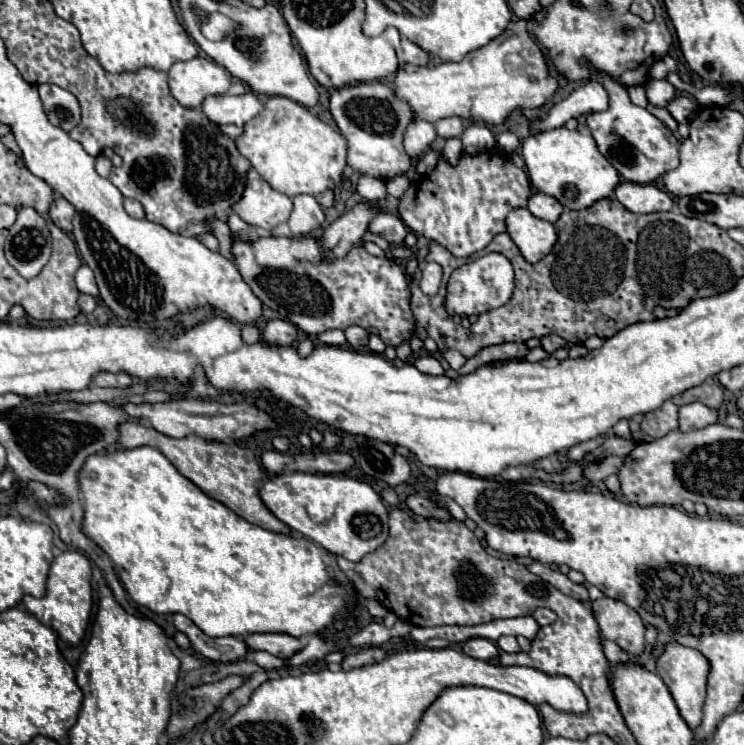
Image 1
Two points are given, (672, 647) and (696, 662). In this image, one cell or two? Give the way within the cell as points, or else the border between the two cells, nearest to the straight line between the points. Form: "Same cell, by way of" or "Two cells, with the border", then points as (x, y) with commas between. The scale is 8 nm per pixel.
Same cell, by way of (685, 652)

